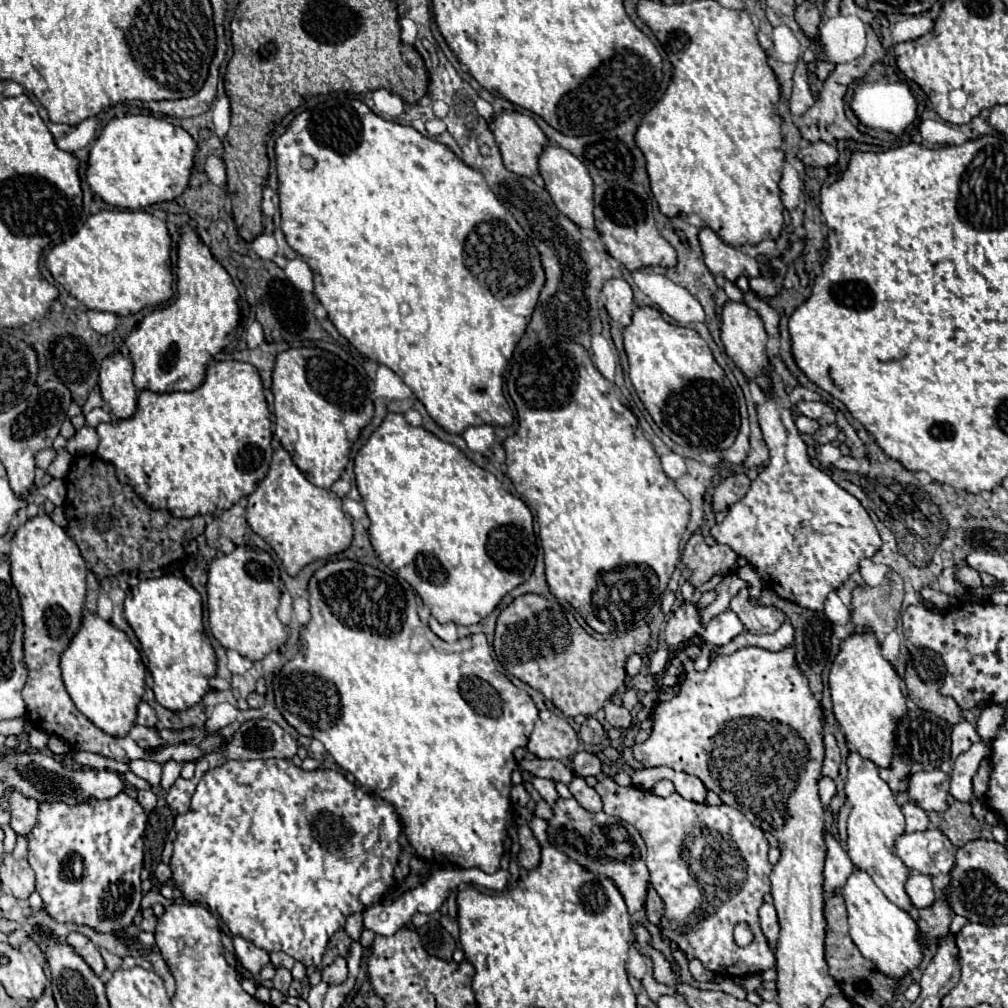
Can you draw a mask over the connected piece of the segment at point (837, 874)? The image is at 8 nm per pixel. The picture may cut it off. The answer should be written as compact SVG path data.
M830 828L824 832L826 842L826 862L824 862L824 888L834 892L838 886L842 886L848 876L854 872L854 864L848 858L848 852L844 850L842 842L832 834Z

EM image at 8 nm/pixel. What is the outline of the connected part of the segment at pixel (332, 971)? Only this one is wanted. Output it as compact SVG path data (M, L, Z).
M336 956L336 960L322 970L322 980L328 984L340 984L346 980L346 976L348 976L348 968L346 968L346 958L342 956Z

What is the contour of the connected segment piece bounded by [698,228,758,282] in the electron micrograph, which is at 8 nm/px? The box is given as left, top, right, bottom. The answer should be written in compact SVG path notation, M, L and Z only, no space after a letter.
M700 228L698 240L704 254L704 262L712 274L720 274L730 282L734 282L738 276L750 278L758 274L758 262L752 256L726 244L710 228Z

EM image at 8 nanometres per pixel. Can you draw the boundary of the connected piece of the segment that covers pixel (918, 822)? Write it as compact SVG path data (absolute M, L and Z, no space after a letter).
M908 802L908 804L902 806L902 814L906 818L906 832L924 832L924 830L928 830L930 820L928 820L928 814L920 806Z

